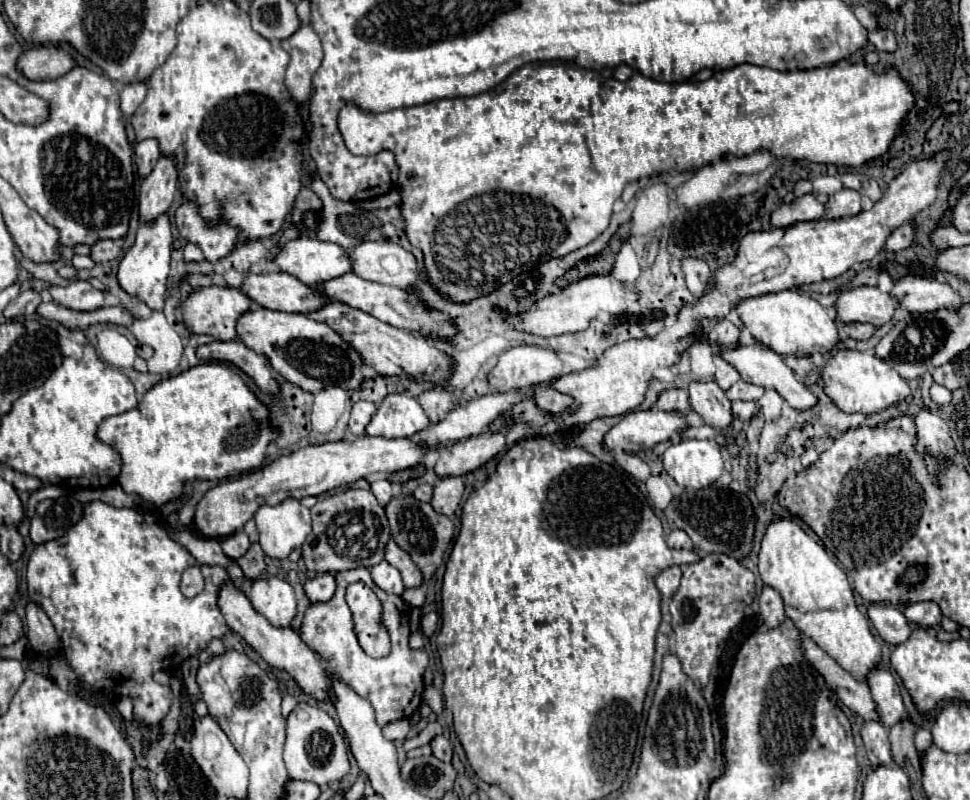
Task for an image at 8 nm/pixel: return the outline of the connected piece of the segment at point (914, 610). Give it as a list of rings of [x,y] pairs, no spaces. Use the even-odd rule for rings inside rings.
[[[918,603],[918,605],[910,605],[908,609],[904,609],[904,617],[918,627],[924,629],[938,629],[942,613],[938,609],[936,603]]]

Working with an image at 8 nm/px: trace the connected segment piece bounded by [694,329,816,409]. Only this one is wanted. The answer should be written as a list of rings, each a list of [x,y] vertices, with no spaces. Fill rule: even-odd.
[[[700,329],[698,333],[694,333],[694,345],[696,343],[708,343],[712,347],[712,355],[718,355],[722,359],[726,359],[744,381],[760,385],[764,389],[776,389],[794,409],[808,409],[810,405],[816,403],[816,397],[806,389],[806,385],[802,381],[798,381],[794,377],[794,371],[782,361],[782,357],[768,347],[760,347],[760,343],[736,343],[736,345],[716,345],[708,339],[708,335],[704,335]]]

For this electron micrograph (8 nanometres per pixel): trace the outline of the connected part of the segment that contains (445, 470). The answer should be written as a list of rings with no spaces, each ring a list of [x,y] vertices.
[[[502,431],[484,433],[478,437],[470,437],[466,441],[446,445],[446,449],[440,449],[436,475],[438,477],[466,475],[504,451],[506,451],[506,433]]]

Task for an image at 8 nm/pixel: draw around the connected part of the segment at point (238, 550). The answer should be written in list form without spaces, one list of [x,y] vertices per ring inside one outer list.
[[[238,531],[238,533],[230,535],[230,537],[224,537],[224,539],[220,541],[220,545],[222,545],[224,553],[226,553],[230,559],[238,559],[238,557],[242,557],[242,553],[248,551],[250,541],[248,541],[248,535],[246,535],[244,531]]]

